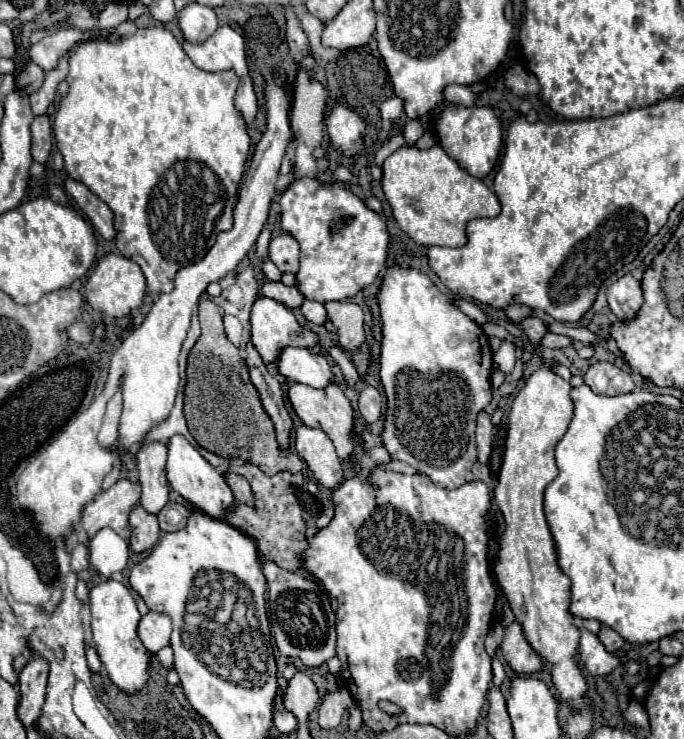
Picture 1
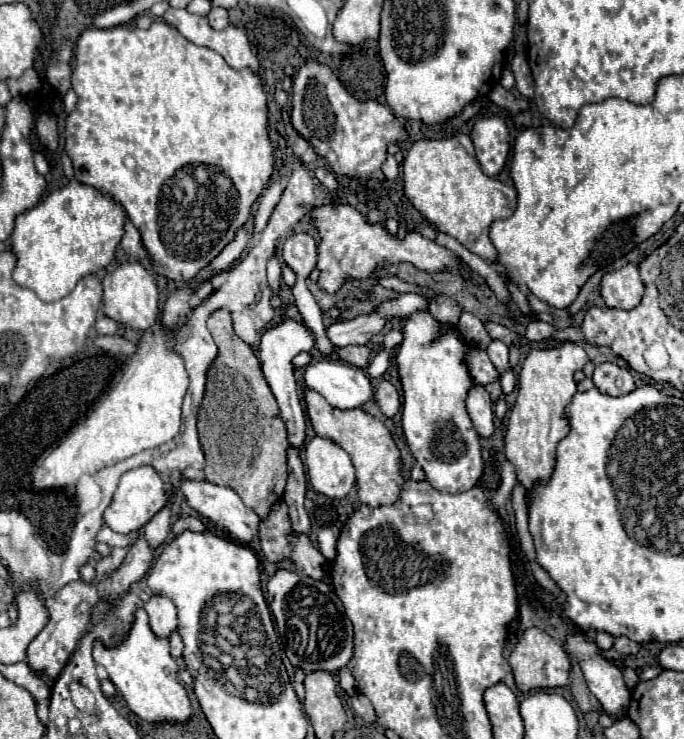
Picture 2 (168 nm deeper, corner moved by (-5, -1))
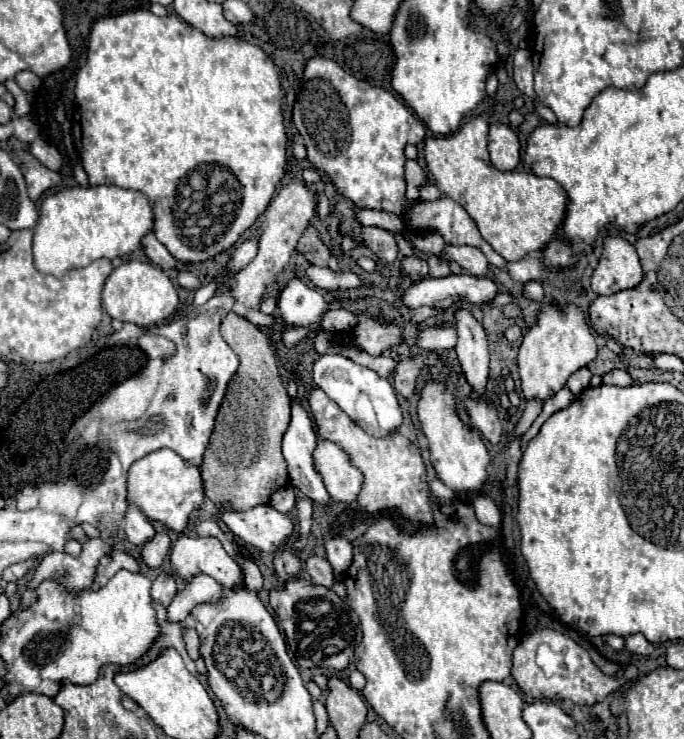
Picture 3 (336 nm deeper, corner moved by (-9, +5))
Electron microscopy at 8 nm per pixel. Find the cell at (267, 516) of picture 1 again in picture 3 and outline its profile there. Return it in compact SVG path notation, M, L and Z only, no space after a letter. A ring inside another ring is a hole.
M310 556L306 560L306 572L312 574L312 580L316 584L322 584L326 588L332 588L332 582L334 582L334 576L332 576L332 566L326 558L320 558L320 556Z

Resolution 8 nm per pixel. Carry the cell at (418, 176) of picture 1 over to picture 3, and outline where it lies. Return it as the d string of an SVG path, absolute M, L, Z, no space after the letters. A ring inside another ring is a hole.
M476 116L458 132L446 138L426 138L422 156L436 188L444 198L460 204L476 222L482 238L508 262L522 260L528 252L540 250L558 230L566 210L566 192L552 178L538 178L528 172L500 172L476 154L488 154L488 120Z

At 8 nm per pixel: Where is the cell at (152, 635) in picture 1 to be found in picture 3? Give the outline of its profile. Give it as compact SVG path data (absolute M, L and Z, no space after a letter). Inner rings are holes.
M160 574L154 582L152 582L152 600L160 602L162 606L170 606L172 598L176 596L178 592L178 586L176 586L176 580L174 576L166 576L166 574Z

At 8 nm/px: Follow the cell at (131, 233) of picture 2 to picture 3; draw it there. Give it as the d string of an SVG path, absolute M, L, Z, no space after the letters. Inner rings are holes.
M148 232L148 234L142 238L142 248L144 248L146 256L150 258L150 262L158 264L160 268L168 270L168 268L174 268L174 266L176 266L176 260L174 260L170 254L166 254L166 248L156 240L154 234Z

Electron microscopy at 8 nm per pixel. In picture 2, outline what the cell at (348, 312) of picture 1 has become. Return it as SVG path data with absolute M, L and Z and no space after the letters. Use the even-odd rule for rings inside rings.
M344 346L344 348L336 348L336 356L352 366L358 368L366 368L370 364L370 352L366 346Z

